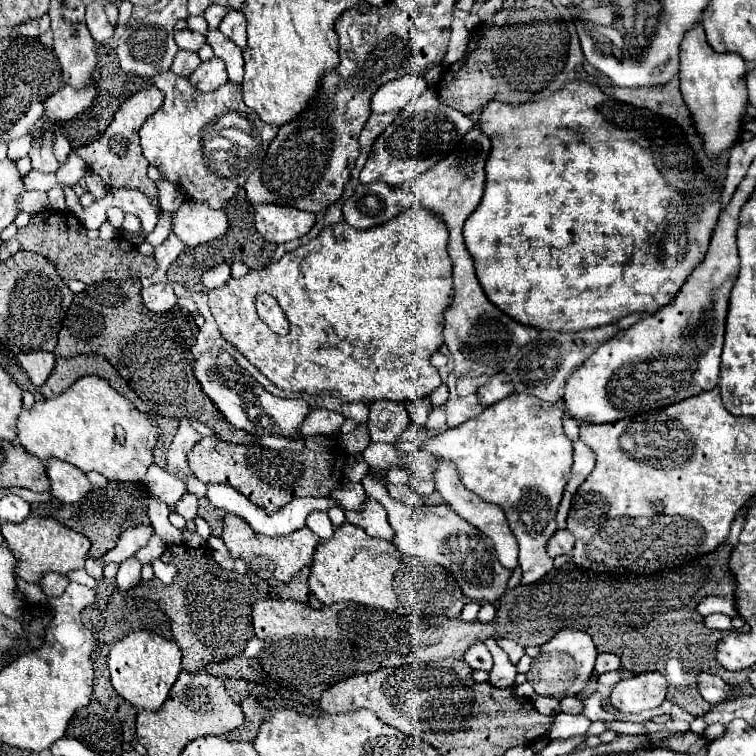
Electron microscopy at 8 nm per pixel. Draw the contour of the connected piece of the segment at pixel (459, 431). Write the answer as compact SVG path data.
M511 394L501 402L485 408L477 418L463 422L457 428L421 442L421 450L427 450L435 456L451 458L457 464L461 482L481 500L493 502L503 508L509 528L519 542L519 566L523 568L521 584L533 584L543 578L553 568L553 558L547 556L547 542L555 534L555 514L565 490L565 484L571 476L573 466L573 442L563 432L565 410L557 404L547 404L531 394Z

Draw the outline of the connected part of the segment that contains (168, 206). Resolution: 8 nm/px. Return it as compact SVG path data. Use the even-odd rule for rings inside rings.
M157 182L159 188L159 204L163 212L177 212L179 206L187 200L185 192L179 192L171 182Z

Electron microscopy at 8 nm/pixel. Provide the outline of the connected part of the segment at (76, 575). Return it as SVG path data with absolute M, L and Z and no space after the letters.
M85 570L69 572L69 574L67 574L67 578L69 578L71 582L79 582L79 584L83 584L83 586L87 586L87 588L95 588L95 584L97 584L97 580L93 580Z

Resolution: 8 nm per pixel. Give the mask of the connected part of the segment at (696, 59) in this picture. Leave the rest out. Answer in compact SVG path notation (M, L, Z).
M701 24L685 34L679 52L681 94L695 118L695 128L705 142L705 150L711 156L723 154L739 140L741 116L747 104L745 76L745 60L739 54L715 54L705 40Z

